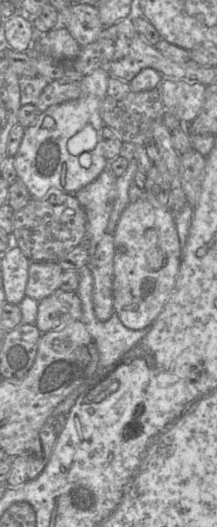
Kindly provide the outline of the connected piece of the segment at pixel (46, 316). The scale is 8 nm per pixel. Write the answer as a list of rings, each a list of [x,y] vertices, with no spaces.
[[[57,289],[39,301],[35,325],[43,334],[73,321],[81,321],[82,303],[76,292]]]

